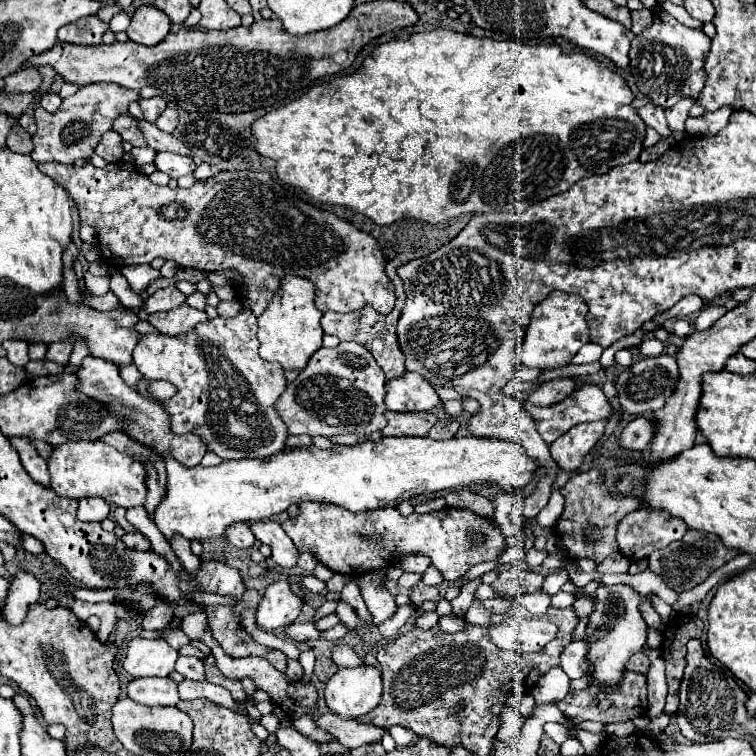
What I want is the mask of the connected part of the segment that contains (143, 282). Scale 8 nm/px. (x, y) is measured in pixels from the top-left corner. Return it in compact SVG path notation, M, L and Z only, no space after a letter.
M143 264L143 266L127 266L127 268L121 268L121 274L127 278L129 282L129 288L135 292L135 294L141 294L147 284L151 280L157 280L161 278L161 274L157 270L153 270L149 264Z

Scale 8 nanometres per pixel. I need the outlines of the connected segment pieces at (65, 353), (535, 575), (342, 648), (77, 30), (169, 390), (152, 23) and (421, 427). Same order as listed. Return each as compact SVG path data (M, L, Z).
M61 340L61 342L53 342L49 344L49 352L47 352L47 360L59 362L59 364L67 364L69 362L69 354L73 350L73 340Z
M511 566L509 570L503 570L499 574L499 578L493 582L493 588L509 598L515 598L519 594L525 592L535 592L541 590L545 576L541 572L533 572L533 570L525 570L519 566Z
M339 644L333 650L333 662L337 666L341 666L341 668L345 668L345 666L361 666L363 664L363 660L349 646L345 646L345 644Z
M97 16L81 18L77 22L71 22L69 26L63 26L59 30L59 42L69 44L101 44L103 32L109 28L109 24L101 22Z
M164 380L150 382L148 390L149 393L158 400L169 399L177 392L175 386Z
M139 6L131 18L127 36L137 44L155 46L169 34L169 30L171 22L165 12L155 6Z
M385 412L389 424L383 430L383 436L427 436L437 422L433 412Z

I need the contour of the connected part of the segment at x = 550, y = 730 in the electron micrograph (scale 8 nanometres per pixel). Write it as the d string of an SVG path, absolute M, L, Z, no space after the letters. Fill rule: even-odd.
M549 722L549 724L543 726L543 730L545 730L545 734L547 734L551 740L555 740L557 744L563 744L567 738L571 738L569 732L565 732L565 726L563 726L563 724Z

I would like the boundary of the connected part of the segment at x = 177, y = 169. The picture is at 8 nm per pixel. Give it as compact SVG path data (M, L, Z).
M157 152L153 164L159 172L169 174L171 178L179 178L179 176L191 174L195 170L195 162L191 158L179 156L179 154L173 154L173 152Z

